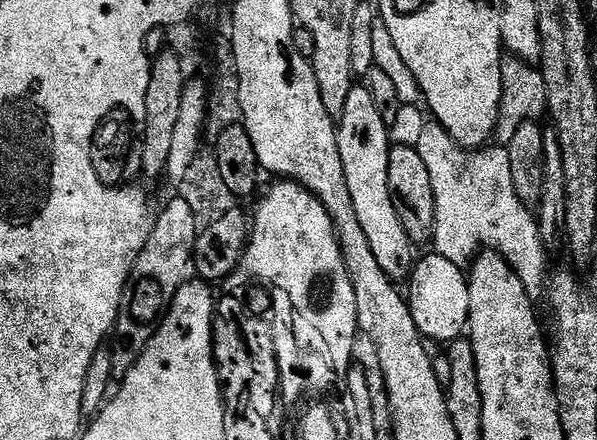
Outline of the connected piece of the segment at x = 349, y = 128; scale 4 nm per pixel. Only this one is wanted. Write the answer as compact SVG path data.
M353 85L350 89L350 97L346 97L346 109L342 109L338 116L336 140L338 153L342 157L342 169L346 169L346 185L350 185L350 198L354 201L354 210L358 212L358 222L362 224L366 238L370 241L370 249L378 265L382 265L382 273L394 281L407 280L414 266L414 244L406 229L402 229L398 209L394 209L394 201L390 197L389 126L378 113L374 97L368 92L367 86Z

